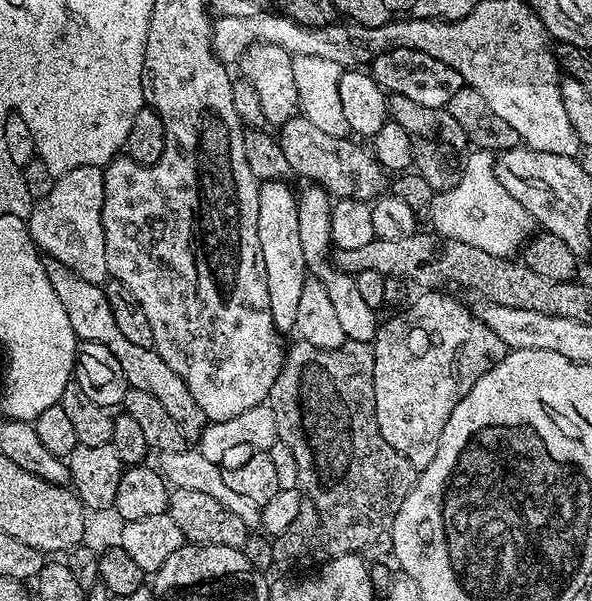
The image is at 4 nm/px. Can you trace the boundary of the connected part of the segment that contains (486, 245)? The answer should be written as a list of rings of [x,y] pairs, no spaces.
[[[479,149],[471,152],[458,185],[448,192],[433,194],[431,215],[435,234],[445,235],[454,241],[466,241],[466,245],[474,245],[474,249],[482,249],[503,259],[515,256],[534,231],[530,212],[502,187],[502,181],[496,176],[493,152]]]

